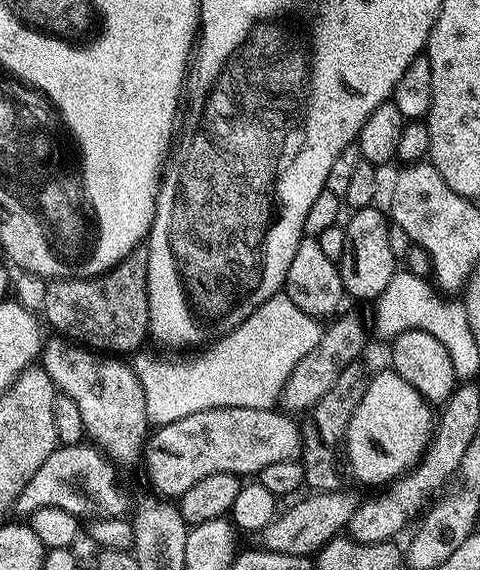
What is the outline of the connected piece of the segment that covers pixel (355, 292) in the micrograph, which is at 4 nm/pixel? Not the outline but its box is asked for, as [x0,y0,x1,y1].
[340,207,396,302]

